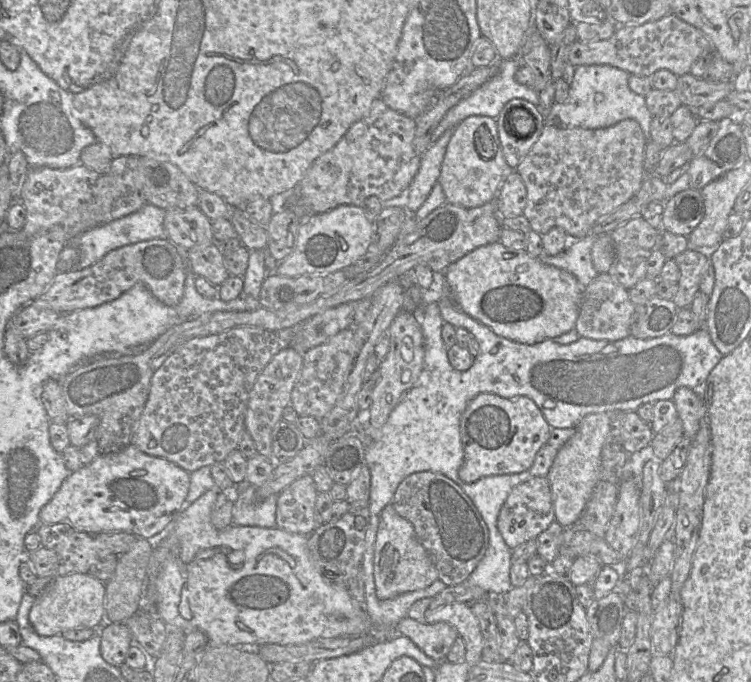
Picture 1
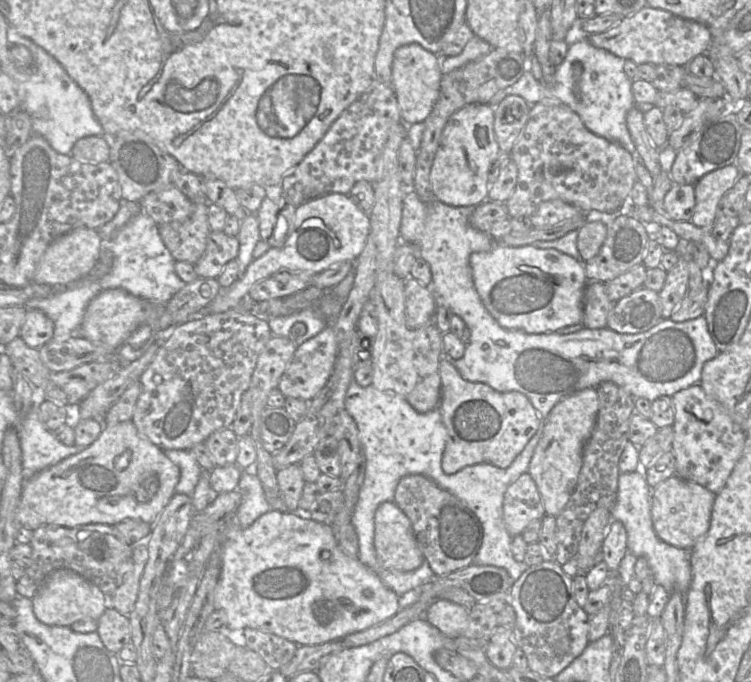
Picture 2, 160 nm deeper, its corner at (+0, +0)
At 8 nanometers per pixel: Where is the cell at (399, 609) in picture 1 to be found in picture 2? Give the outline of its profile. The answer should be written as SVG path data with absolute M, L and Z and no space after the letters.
M378 561L376 574L385 586L394 591L399 597L406 592L420 588L436 577L429 563L409 572L384 569Z

